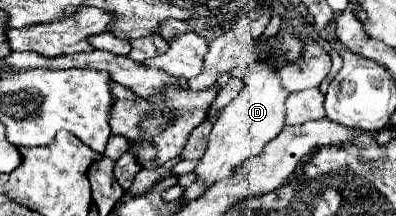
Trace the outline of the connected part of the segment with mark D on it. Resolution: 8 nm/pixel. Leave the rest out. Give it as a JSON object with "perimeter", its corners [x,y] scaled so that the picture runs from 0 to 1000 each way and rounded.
{"perimeter":[[[641,292],[636,319],[626,319],[626,338],[616,347],[616,403],[601,431],[601,449],[586,458],[561,505],[551,560],[530,606],[525,690],[490,782],[490,801],[520,838],[520,866],[535,866],[545,838],[586,810],[601,764],[652,718],[667,690],[667,671],[717,597],[722,579],[717,468],[732,421],[722,421],[712,394],[682,384],[707,384],[697,319],[677,292]]]}

